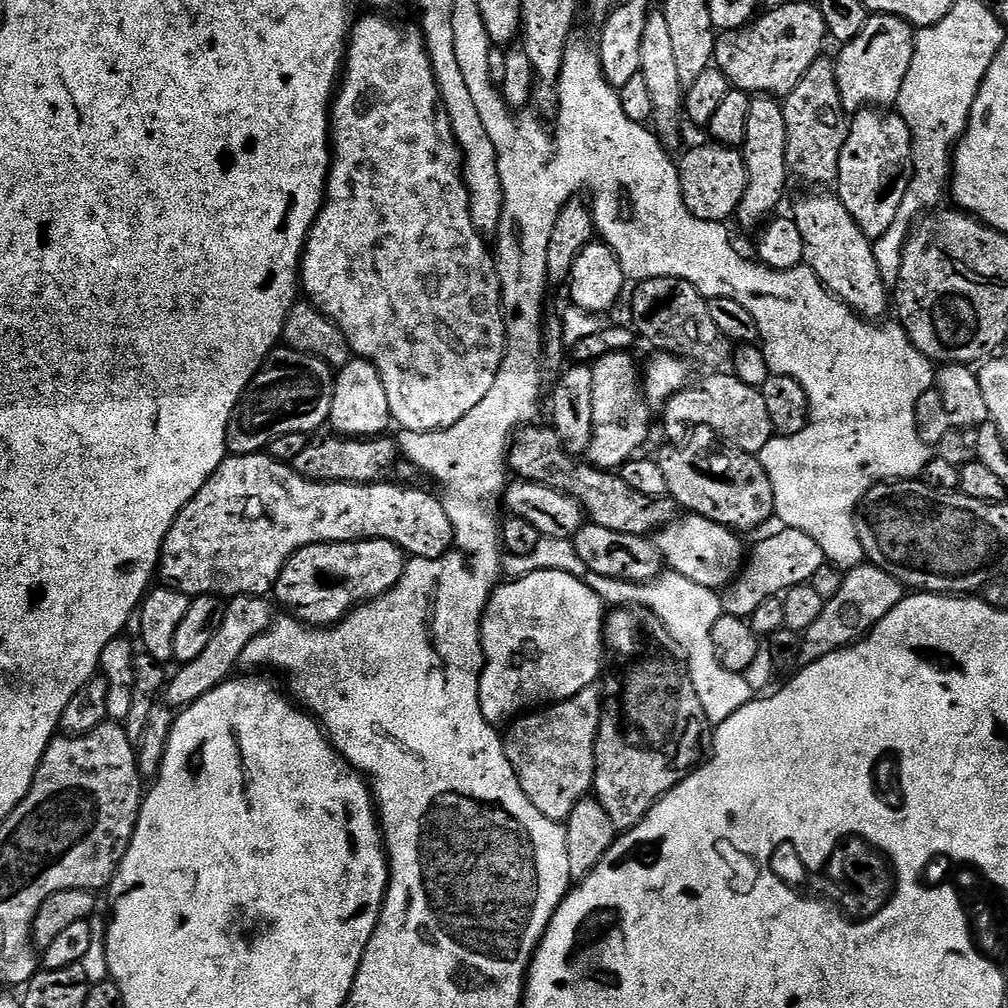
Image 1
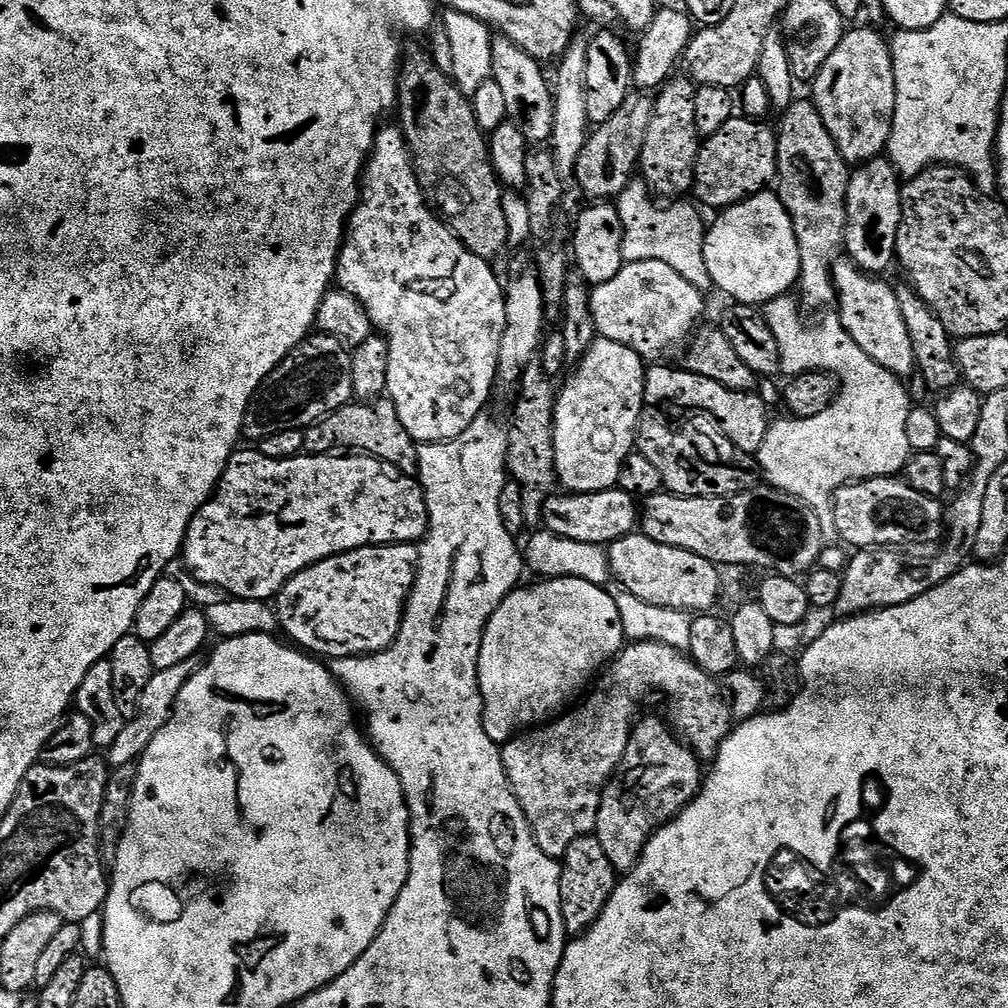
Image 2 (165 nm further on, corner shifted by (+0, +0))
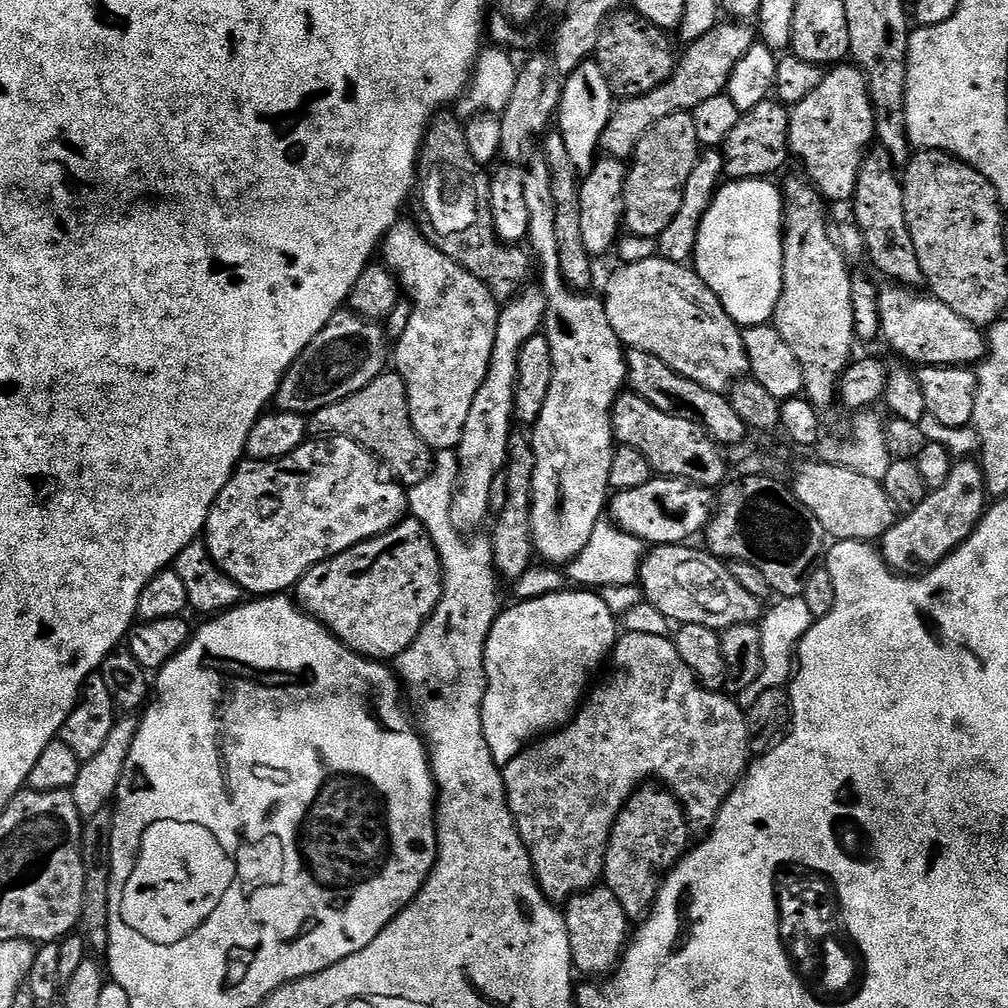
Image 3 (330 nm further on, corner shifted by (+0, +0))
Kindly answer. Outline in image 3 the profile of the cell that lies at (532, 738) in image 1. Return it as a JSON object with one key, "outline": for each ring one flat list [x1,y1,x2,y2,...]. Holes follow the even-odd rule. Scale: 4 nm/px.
{"outline":[[624,632,612,649,611,664,608,677,587,693,570,723,529,744,502,768,508,809,530,854,536,881,544,897,557,906,601,883,610,830,626,801,645,782,662,782,684,807,689,833,707,834,750,763,745,709,731,695,703,688,668,636]]}

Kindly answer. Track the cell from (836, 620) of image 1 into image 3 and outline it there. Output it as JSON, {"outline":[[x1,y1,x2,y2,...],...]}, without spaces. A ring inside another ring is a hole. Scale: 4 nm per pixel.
{"outline":[[964,458,951,465,946,482,929,491,920,506,897,519,890,530,880,537,878,551,893,572,901,576,922,576,938,566,951,552,963,544,980,525,986,511,984,472,972,458]]}

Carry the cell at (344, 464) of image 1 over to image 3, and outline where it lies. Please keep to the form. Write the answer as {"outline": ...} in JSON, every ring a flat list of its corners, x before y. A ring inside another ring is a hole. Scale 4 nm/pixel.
{"outline":[[385,370,381,376,374,378,374,382,370,382,370,386,362,386,358,394,350,394,350,398,342,402,322,406,322,410,307,417,307,422,309,437,350,438,387,465,394,473,395,479,405,486,422,482,432,473,434,449,420,437,418,430,414,430,406,382,395,370]]}

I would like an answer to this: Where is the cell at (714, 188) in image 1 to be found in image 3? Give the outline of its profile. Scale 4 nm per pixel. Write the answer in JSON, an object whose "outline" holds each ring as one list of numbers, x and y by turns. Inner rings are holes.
{"outline":[[775,98,759,102,749,112,743,113,734,126,730,138,722,146,724,157,723,175,729,181,744,179,765,179,775,177,775,172,790,160,788,151,789,109]]}

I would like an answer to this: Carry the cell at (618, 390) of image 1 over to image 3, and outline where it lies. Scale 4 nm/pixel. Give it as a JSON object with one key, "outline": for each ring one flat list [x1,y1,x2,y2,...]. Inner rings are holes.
{"outline":[[533,155,527,161,524,185,526,211,530,214,526,244,538,265,538,284,546,298,542,334,550,342,552,359,550,394,546,394,546,402,530,432,536,459,532,536,536,556,541,561,567,566,585,549,610,499,608,483,614,451,612,407,628,382,628,357,625,345,614,334,614,326,610,326,610,318,606,318,603,299,599,295,575,292,562,278,554,231,556,203,552,171,543,155]]}

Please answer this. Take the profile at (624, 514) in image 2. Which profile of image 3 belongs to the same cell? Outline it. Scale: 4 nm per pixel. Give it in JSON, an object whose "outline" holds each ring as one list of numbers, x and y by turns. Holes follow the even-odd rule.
{"outline":[[657,475,646,486,635,490,616,492,606,505,607,515,613,524,628,535,648,546,662,544,688,544,691,536,705,531,715,512,718,496,711,488,703,488,676,476]]}

